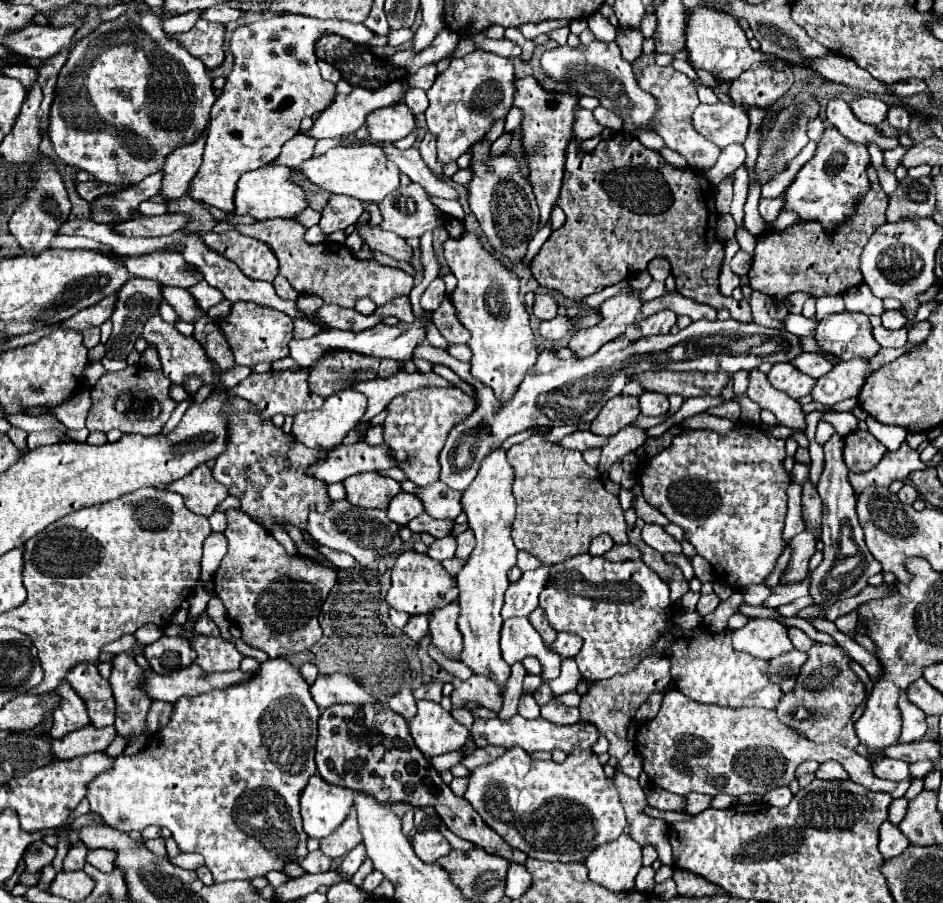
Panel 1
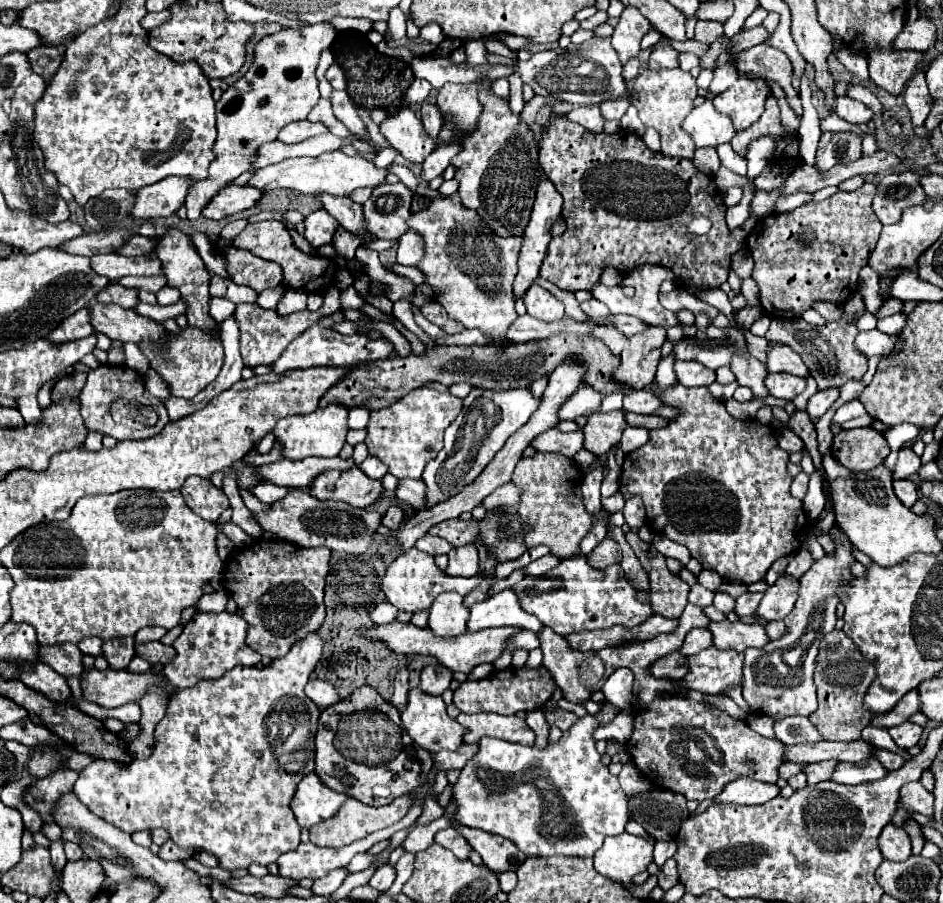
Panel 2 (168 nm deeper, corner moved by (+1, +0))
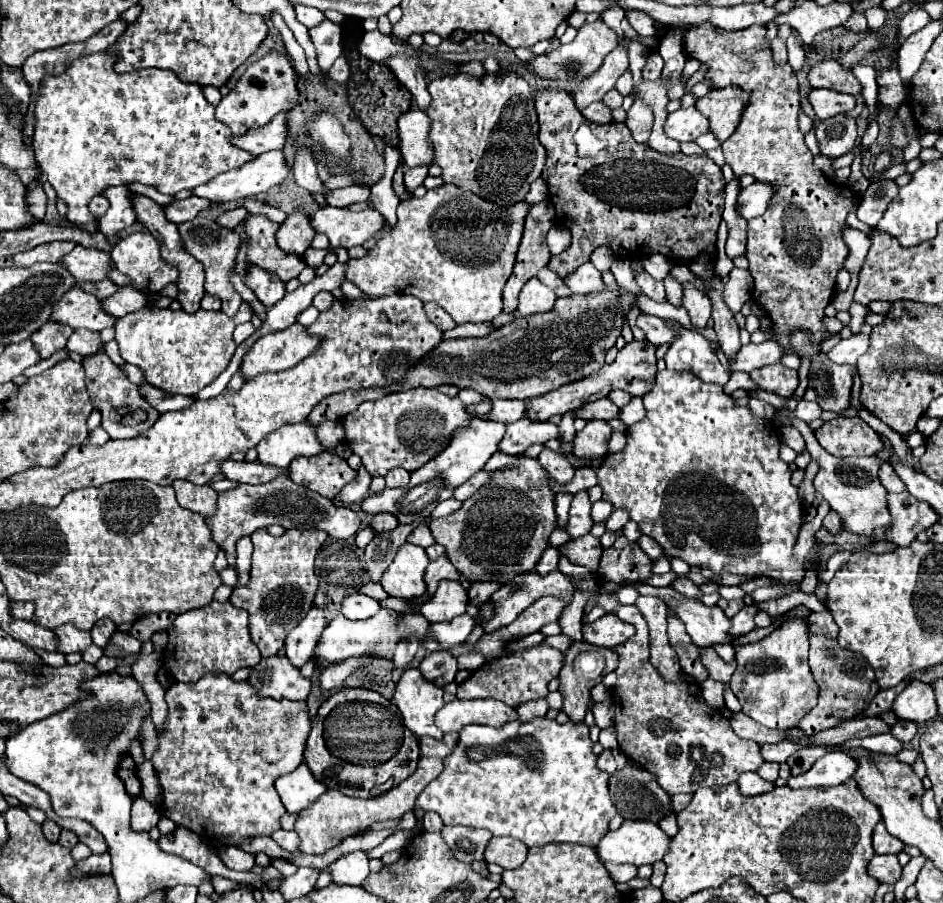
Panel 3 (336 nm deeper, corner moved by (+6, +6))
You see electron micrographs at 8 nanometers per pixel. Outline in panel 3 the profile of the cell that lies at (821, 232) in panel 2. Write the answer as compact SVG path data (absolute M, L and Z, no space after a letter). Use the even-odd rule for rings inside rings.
M709 23L687 25L687 27L683 27L683 35L685 35L685 53L687 53L689 57L697 59L699 63L707 63L707 65L709 65L707 79L711 79L713 87L737 85L737 87L741 87L741 89L745 89L745 91L749 93L749 105L747 105L743 117L741 117L741 123L739 123L739 127L735 129L735 133L721 145L721 149L723 149L723 155L725 155L727 165L733 169L733 173L735 173L737 177L741 177L743 173L749 173L749 175L753 175L757 181L773 181L773 183L777 185L777 197L773 197L771 207L769 207L761 217L755 217L755 219L749 221L749 231L747 231L747 253L745 253L745 257L749 259L749 273L751 273L751 277L753 277L753 281L755 281L755 285L753 285L753 301L755 301L755 303L769 315L769 319L773 321L775 341L779 341L781 345L785 345L787 353L791 353L789 347L787 347L787 339L789 339L789 333L791 333L793 329L797 329L797 327L809 329L809 331L813 333L813 337L817 337L817 341L825 341L825 339L829 337L827 329L825 329L823 323L821 323L821 317L823 317L823 309L829 305L829 301L831 301L831 297L833 297L833 293L835 293L835 277L837 277L837 271L843 267L843 263L845 263L845 259L847 259L847 255L849 255L849 247L847 247L845 241L843 241L843 229L849 227L849 225L847 225L847 215L859 205L859 197L857 197L857 193L851 191L847 185L845 185L845 189L843 189L841 185L831 185L829 179L823 177L823 173L815 169L815 165L813 165L813 155L811 155L811 151L809 151L807 145L805 145L803 133L801 133L799 127L797 127L797 115L799 115L799 109L801 109L801 107L799 107L801 95L799 95L797 79L795 79L795 75L793 75L793 71L791 71L789 65L777 67L777 65L773 63L771 47L765 45L766 32L767 28L765 25L757 24L741 31L735 31L735 33L729 33L729 31L713 31L713 25L709 25Z

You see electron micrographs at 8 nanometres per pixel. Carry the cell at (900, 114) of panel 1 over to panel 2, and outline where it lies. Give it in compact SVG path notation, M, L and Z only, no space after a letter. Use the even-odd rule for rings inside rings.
M848 83L846 95L848 95L850 99L856 99L856 101L864 103L864 105L870 107L874 113L882 113L882 105L880 105L878 97L876 97L866 85L862 85L862 83Z

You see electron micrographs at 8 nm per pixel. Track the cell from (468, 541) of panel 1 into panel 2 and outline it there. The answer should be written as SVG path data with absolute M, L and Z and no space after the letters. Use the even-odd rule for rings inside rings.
M456 547L448 553L450 561L446 567L446 575L450 577L474 577L478 573L478 551L476 547Z

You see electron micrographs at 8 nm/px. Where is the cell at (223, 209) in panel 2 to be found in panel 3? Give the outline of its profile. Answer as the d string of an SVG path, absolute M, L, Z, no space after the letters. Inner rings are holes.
M189 197L189 199L183 199L183 201L173 201L171 205L165 207L165 213L167 213L167 219L173 221L173 223L185 223L185 221L191 221L195 219L195 215L199 211L205 211L209 209L213 203L203 199L203 197Z

